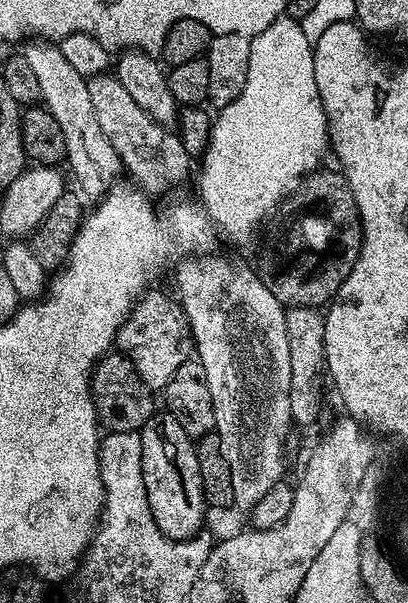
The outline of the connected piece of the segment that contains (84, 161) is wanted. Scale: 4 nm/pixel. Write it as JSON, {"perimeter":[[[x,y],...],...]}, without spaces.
{"perimeter":[[[31,40],[26,43],[25,56],[33,67],[37,81],[41,83],[41,102],[57,120],[61,133],[65,135],[66,165],[71,165],[71,174],[78,189],[84,195],[102,199],[111,189],[115,178],[121,174],[121,163],[113,144],[101,132],[101,124],[97,124],[97,116],[93,112],[93,100],[89,100],[88,79],[69,65],[69,60],[61,56],[58,45],[51,40]]]}

